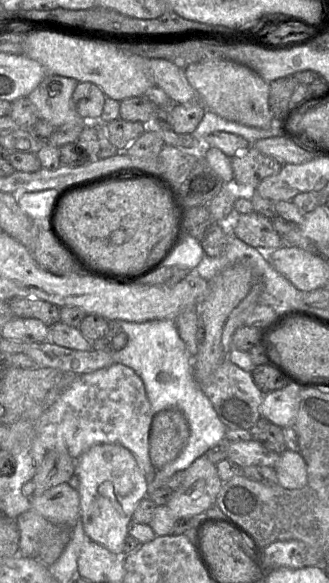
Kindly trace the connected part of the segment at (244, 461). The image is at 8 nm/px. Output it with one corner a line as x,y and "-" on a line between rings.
253,440
232,442
227,455
227,458
238,465
240,470
255,465
275,467
280,457
281,454
268,450

